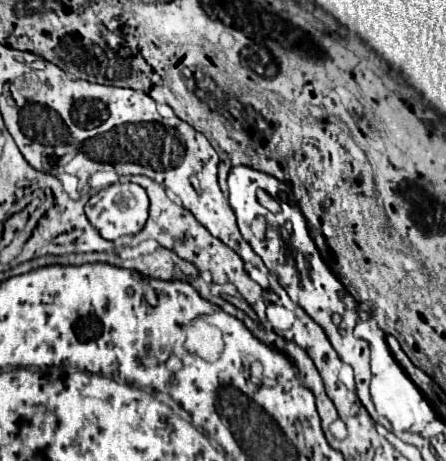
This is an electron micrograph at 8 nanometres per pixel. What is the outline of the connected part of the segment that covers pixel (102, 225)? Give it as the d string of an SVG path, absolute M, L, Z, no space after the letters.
M113 183L111 187L95 193L85 205L87 219L101 233L101 237L109 241L115 241L121 235L139 233L145 227L147 213L149 213L149 197L145 189L135 183Z

